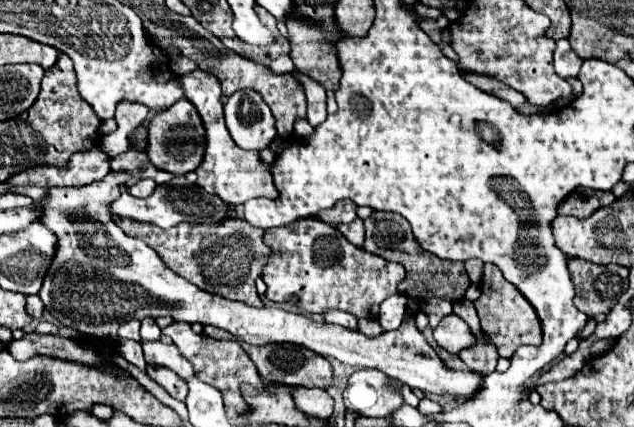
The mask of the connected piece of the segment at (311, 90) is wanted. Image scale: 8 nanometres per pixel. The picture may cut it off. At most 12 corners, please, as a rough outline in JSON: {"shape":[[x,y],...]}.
{"shape":[[293,74],[307,94],[307,120],[319,126],[327,118],[325,90],[313,78]]}

